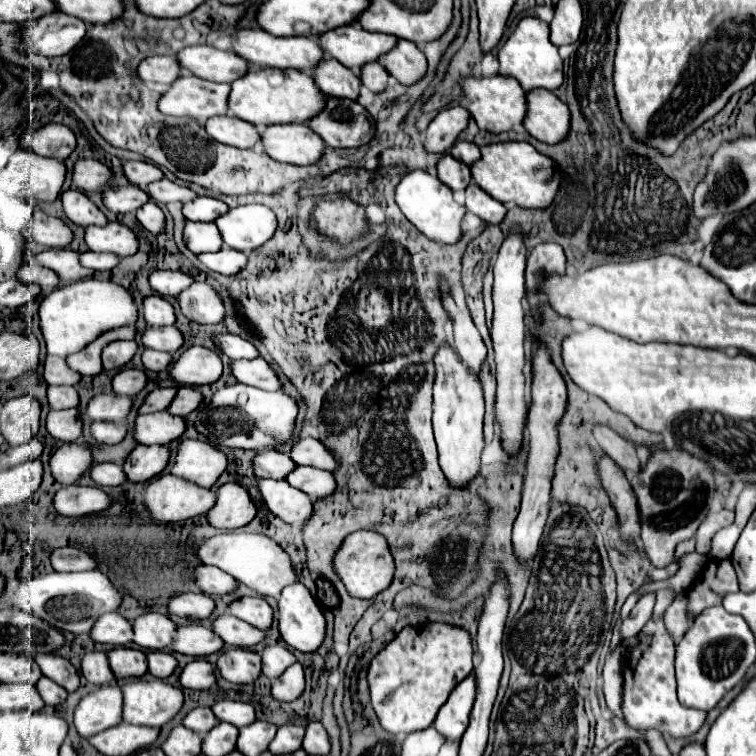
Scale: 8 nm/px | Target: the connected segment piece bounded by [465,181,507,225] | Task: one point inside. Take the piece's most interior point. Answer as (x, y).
(492, 211)

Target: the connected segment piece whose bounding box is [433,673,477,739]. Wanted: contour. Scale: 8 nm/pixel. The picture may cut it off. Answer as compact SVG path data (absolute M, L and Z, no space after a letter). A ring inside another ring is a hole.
M467 675L449 695L447 703L439 709L439 715L435 719L435 727L439 733L443 733L447 739L459 739L469 723L469 713L473 709L477 695L477 683L475 675Z

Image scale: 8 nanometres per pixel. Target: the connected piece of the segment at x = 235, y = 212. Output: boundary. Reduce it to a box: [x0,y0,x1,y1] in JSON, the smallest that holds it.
[215,205,277,253]

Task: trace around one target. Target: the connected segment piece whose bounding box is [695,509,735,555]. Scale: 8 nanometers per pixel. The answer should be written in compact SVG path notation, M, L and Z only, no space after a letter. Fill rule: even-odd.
M721 509L721 511L717 511L717 513L709 513L709 515L703 519L703 523L699 525L699 529L697 529L697 535L695 535L695 537L697 537L697 541L695 541L695 551L697 551L697 553L703 553L703 555L709 553L713 535L715 535L719 529L731 525L733 519L735 519L735 513L733 513L733 511L727 511L727 509Z

